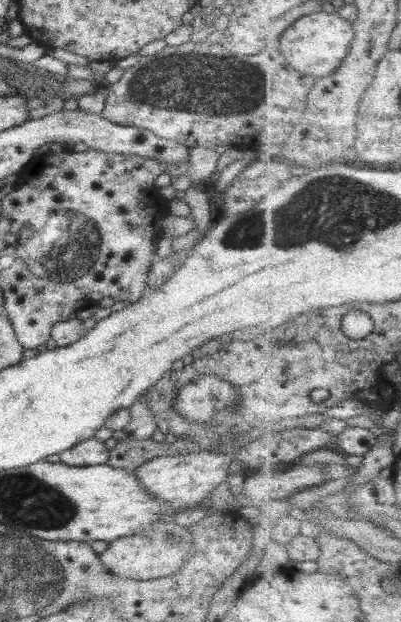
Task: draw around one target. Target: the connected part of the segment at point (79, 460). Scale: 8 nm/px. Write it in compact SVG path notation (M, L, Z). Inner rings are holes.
M93 436L58 454L60 463L76 467L105 464L108 457L109 450L104 447L102 441Z

